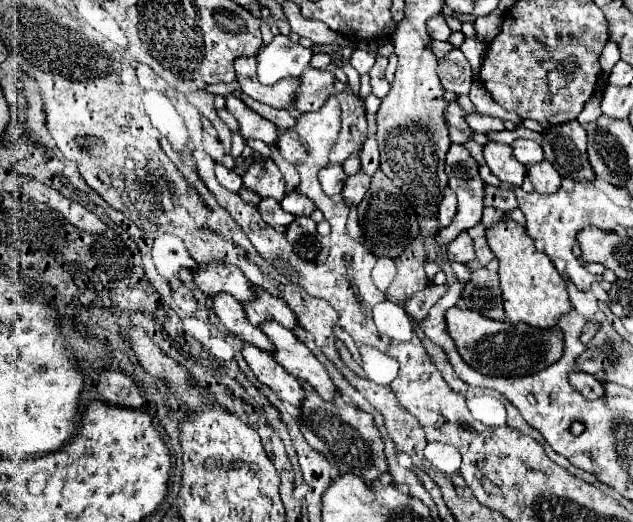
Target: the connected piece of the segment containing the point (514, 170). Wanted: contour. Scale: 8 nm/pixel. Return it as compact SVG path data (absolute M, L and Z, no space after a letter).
M491 142L485 146L485 160L487 166L491 168L491 172L505 184L511 186L521 186L525 176L527 176L527 168L517 162L517 158L511 154L511 146L507 144L499 144L499 142Z

